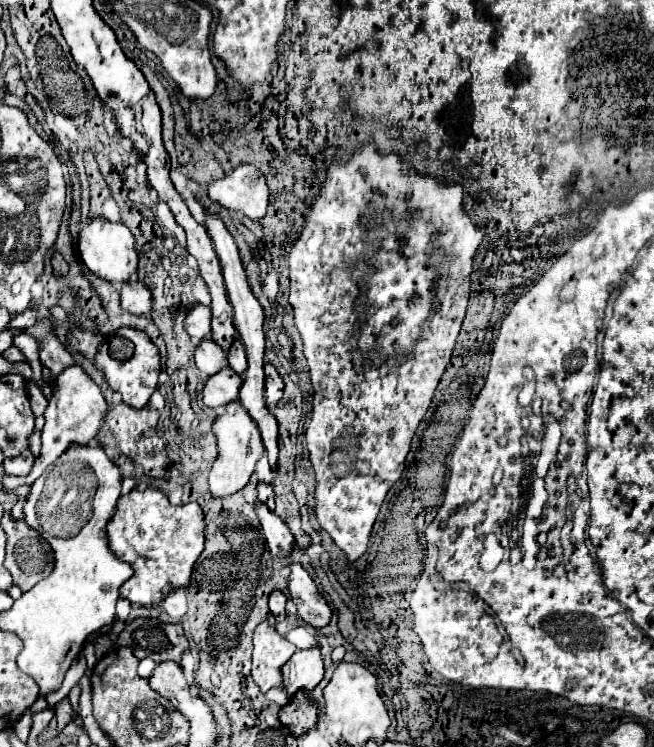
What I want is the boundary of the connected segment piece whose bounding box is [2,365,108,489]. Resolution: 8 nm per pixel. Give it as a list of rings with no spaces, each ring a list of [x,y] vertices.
[[[74,365],[74,367],[68,367],[64,369],[64,373],[60,373],[56,377],[56,385],[52,387],[52,399],[44,411],[44,417],[46,417],[46,425],[44,425],[44,431],[42,431],[42,453],[40,457],[34,461],[34,467],[32,467],[32,473],[28,477],[22,477],[22,479],[16,479],[16,477],[4,477],[2,483],[8,487],[8,489],[16,489],[20,485],[32,485],[48,465],[52,465],[66,449],[70,449],[72,443],[78,443],[78,445],[88,445],[100,431],[102,423],[104,423],[104,417],[108,413],[108,405],[106,405],[106,399],[102,395],[102,391],[98,389],[98,385],[88,377],[88,373],[80,367],[80,365]]]

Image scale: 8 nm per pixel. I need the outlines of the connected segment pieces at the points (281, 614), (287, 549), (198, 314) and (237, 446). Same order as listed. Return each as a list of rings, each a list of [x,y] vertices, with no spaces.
[[[272,591],[270,593],[270,611],[276,617],[276,621],[284,621],[286,617],[286,595],[282,591]]]
[[[258,503],[254,511],[258,515],[260,531],[266,539],[272,555],[278,559],[288,557],[292,553],[292,545],[294,545],[294,537],[292,537],[288,525],[276,513],[272,513],[264,503]]]
[[[192,305],[188,309],[186,319],[184,319],[184,329],[194,341],[200,341],[200,337],[210,335],[208,317],[212,317],[212,313],[208,313],[208,307],[204,307],[204,305]]]
[[[232,401],[232,403],[228,403],[224,407],[222,413],[216,415],[216,419],[212,423],[212,433],[214,433],[216,441],[218,441],[218,459],[214,461],[214,467],[212,467],[210,477],[208,477],[210,493],[214,497],[232,495],[232,493],[240,491],[248,483],[256,461],[264,453],[260,431],[256,427],[256,423],[252,421],[252,417],[248,415],[248,411],[242,407],[242,403]]]

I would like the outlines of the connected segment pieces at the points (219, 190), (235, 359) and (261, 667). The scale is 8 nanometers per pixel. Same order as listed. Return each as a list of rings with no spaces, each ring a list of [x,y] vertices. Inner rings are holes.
[[[240,165],[226,177],[208,185],[210,201],[230,211],[242,211],[248,219],[258,221],[266,215],[268,187],[260,171],[252,165]]]
[[[238,337],[234,339],[234,343],[232,343],[232,347],[228,349],[226,355],[228,355],[230,367],[232,367],[238,375],[242,375],[244,369],[246,369],[246,357],[244,357],[244,345],[240,345],[240,339],[238,339]]]
[[[266,621],[256,627],[252,679],[262,693],[280,687],[280,665],[284,665],[294,653],[296,647]]]

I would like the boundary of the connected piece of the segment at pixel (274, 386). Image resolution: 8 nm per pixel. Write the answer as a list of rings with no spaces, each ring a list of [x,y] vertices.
[[[266,363],[264,365],[264,373],[266,373],[266,381],[264,381],[264,395],[266,395],[266,403],[276,403],[282,397],[282,377],[278,375],[278,371],[274,369],[274,365]]]

